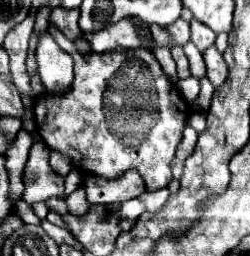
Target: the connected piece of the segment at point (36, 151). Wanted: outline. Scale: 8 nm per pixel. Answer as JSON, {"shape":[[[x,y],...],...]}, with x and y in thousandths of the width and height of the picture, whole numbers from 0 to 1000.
{"shape":[[[148,555],[140,570],[124,570],[92,680],[100,703],[92,781],[108,797],[140,797],[204,766],[252,766],[252,695],[204,664],[188,617],[196,617],[196,586],[180,555]]]}

